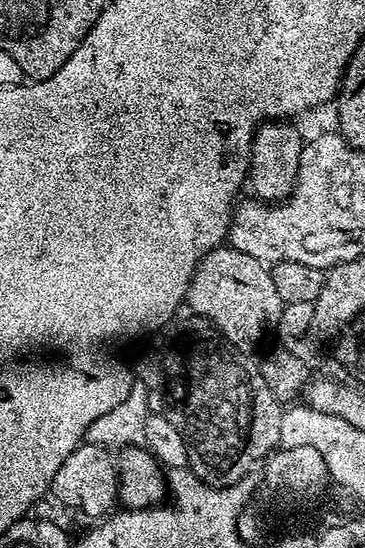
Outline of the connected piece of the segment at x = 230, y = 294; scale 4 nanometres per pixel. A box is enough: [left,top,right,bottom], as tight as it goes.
[186,244,285,348]

